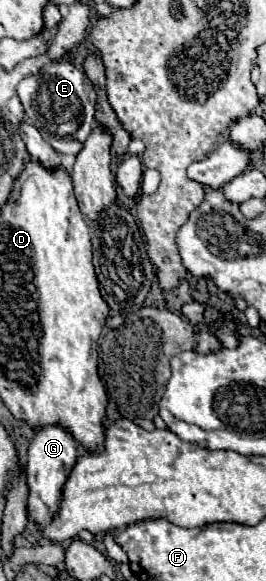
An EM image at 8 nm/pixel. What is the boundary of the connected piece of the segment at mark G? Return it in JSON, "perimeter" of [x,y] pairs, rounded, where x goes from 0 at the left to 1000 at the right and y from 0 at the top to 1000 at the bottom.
{"perimeter":[[[177,730],[132,740],[117,761],[109,761],[109,785],[102,785],[102,833],[109,833],[109,892],[139,898],[169,898],[169,892],[199,892],[214,881],[214,864],[229,857],[229,830],[244,830],[259,809],[274,806],[274,795],[289,795],[297,768],[282,754],[229,737],[222,730]]]}

